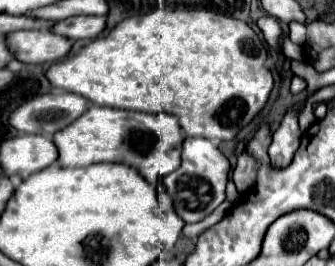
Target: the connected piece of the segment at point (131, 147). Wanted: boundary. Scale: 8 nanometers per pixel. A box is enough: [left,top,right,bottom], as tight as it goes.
[52,105,182,183]

